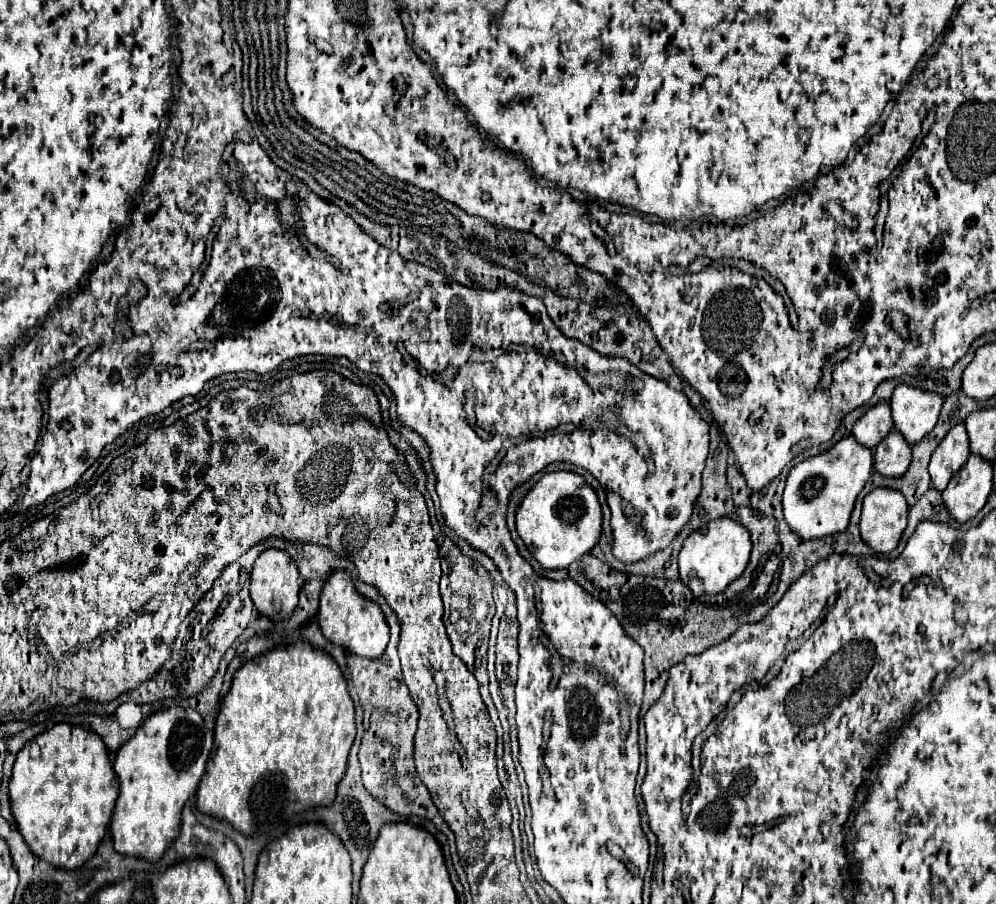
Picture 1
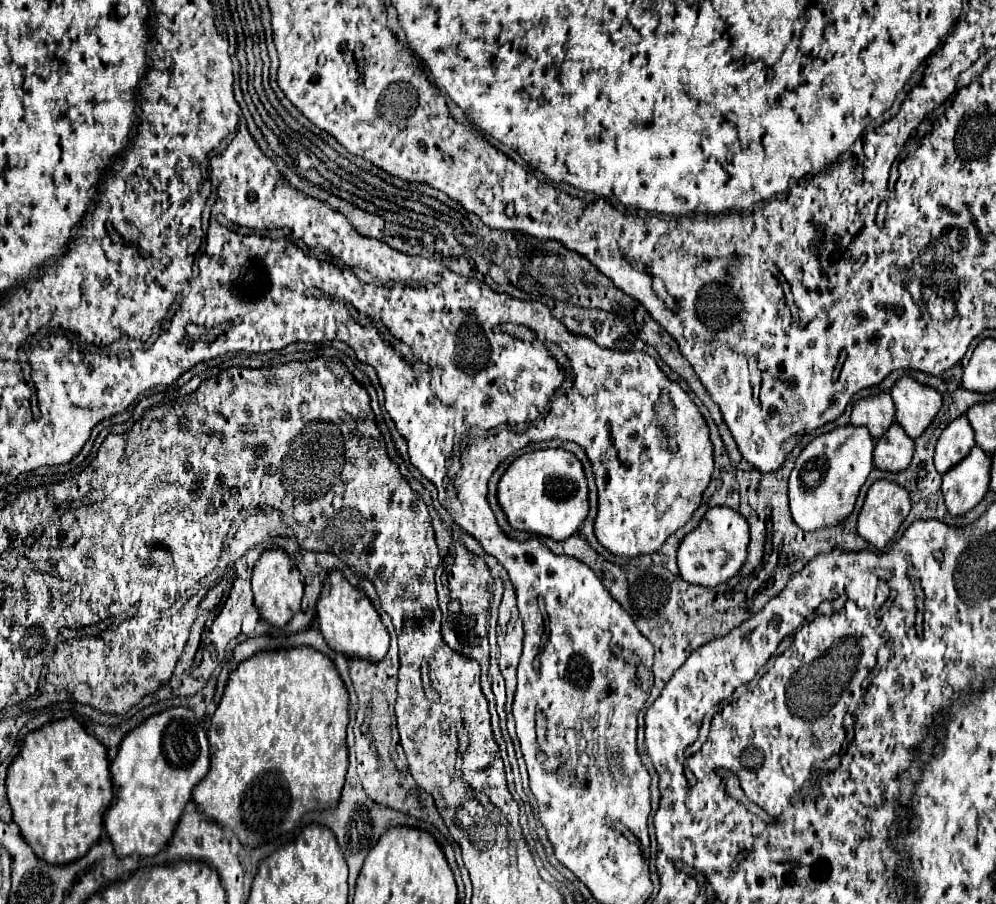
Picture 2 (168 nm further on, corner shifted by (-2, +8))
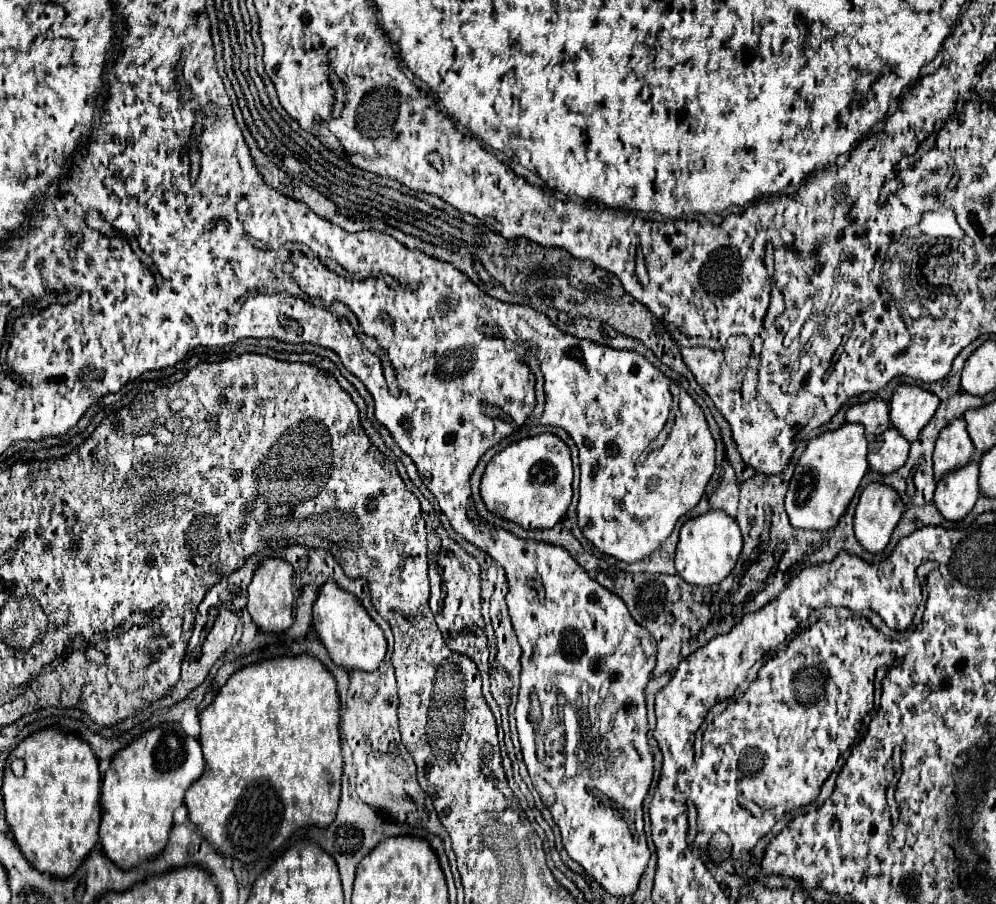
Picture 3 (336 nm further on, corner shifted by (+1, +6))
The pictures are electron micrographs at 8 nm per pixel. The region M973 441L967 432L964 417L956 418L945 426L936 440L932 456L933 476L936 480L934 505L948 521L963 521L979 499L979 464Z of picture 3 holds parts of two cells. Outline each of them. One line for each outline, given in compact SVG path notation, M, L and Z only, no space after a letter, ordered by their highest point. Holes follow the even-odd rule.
M964 417L956 418L945 426L936 440L932 456L933 476L941 480L949 472L964 468L977 458L973 441L967 432Z
M975 459L964 468L936 481L934 505L948 521L963 521L979 499L979 464Z

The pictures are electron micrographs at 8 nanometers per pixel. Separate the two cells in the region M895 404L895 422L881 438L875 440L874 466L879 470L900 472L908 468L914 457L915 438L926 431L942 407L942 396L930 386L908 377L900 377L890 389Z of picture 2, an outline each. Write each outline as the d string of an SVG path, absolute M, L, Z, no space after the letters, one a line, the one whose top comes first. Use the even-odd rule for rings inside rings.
M908 376L900 377L889 393L895 404L895 422L909 438L919 438L942 407L943 395Z
M898 422L875 440L874 466L879 470L900 472L908 468L914 457L915 439L909 438Z

